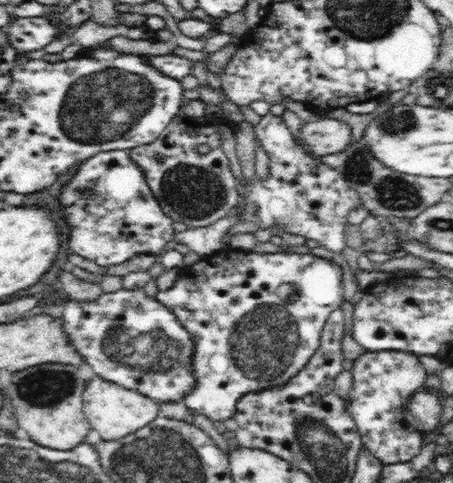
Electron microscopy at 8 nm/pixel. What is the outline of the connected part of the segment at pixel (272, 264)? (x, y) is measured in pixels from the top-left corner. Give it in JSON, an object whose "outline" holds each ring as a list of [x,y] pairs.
{"outline":[[[227,247],[205,258],[193,258],[180,270],[178,280],[174,282],[174,286],[168,290],[158,291],[155,296],[156,300],[159,300],[174,314],[177,321],[188,330],[194,339],[192,373],[194,373],[196,383],[192,387],[192,390],[183,396],[182,401],[191,411],[195,411],[197,414],[204,414],[204,416],[212,421],[224,421],[235,415],[237,402],[245,394],[268,387],[283,385],[285,382],[288,382],[290,378],[293,378],[300,370],[303,370],[304,366],[307,366],[310,358],[318,350],[324,325],[330,313],[342,304],[342,296],[342,267],[334,263],[334,261],[317,257],[316,255],[312,255],[312,253],[298,254],[283,250],[276,253],[258,253],[239,251]]]}

